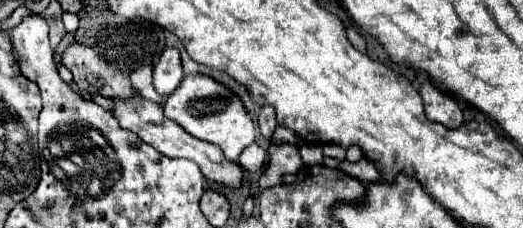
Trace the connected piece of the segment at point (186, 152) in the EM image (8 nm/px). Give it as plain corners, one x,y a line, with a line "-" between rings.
135,96
135,98
127,98
127,100
113,100
113,102
115,102
113,114
119,120
119,124
125,130
135,132
145,144
153,146
157,152
161,152
161,154
165,154
169,158
187,158
187,160
193,160
201,168
201,172
203,172
203,176
207,180
223,184
227,188
239,188
243,184
245,172
243,172
243,168
237,162
227,160
215,144
197,140
191,134
187,134
181,126
177,126
173,120
167,120
163,116
161,104
151,102
151,100
143,98
143,96

